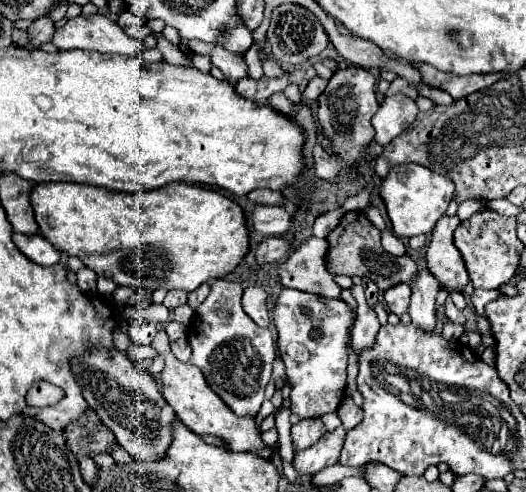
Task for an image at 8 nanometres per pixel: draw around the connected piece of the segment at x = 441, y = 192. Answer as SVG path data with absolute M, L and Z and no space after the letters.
M416 163L392 167L380 185L380 197L384 199L392 229L402 239L410 239L412 235L430 233L434 229L436 221L446 213L452 191L454 191L454 183L450 179L446 179L444 175L438 175L422 165L416 165Z

